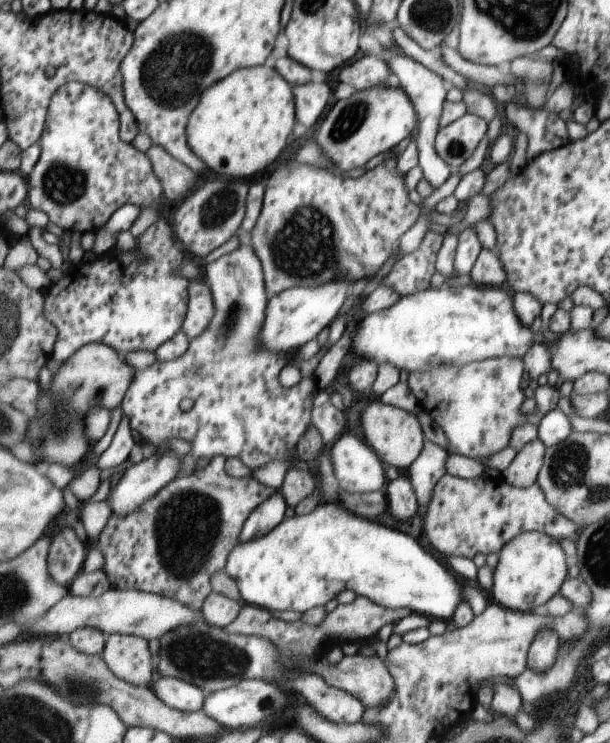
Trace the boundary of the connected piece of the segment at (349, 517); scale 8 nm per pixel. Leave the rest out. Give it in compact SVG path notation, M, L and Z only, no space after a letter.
M337 480L319 482L321 484L321 502L307 515L294 514L287 517L273 532L263 538L237 544L229 554L226 571L237 581L243 602L266 608L267 610L292 610L300 613L318 611L327 600L337 596L339 590L351 590L355 596L368 598L379 606L389 610L408 608L414 613L423 614L431 620L447 621L452 617L463 598L463 584L443 568L425 548L419 546L407 534L391 530L377 521L361 518L349 510L339 510L333 498L337 496Z

